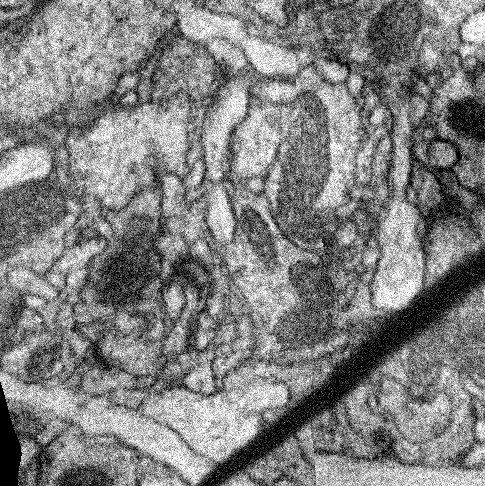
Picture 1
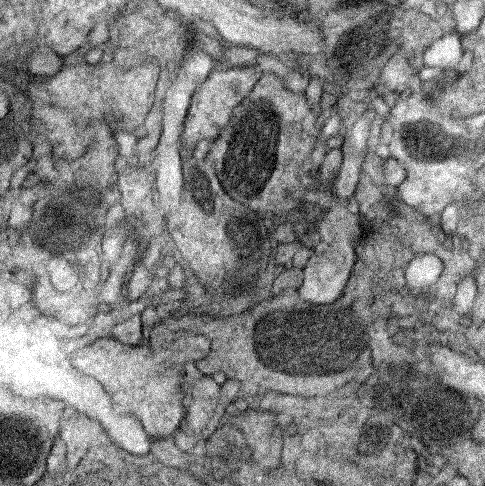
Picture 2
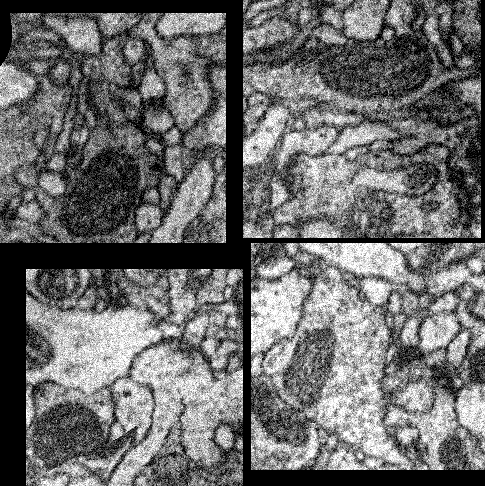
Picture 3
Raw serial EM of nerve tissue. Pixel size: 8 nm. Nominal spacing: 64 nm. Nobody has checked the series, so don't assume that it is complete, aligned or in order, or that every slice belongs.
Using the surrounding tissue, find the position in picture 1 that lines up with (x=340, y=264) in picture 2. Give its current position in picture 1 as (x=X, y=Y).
(x=411, y=265)

